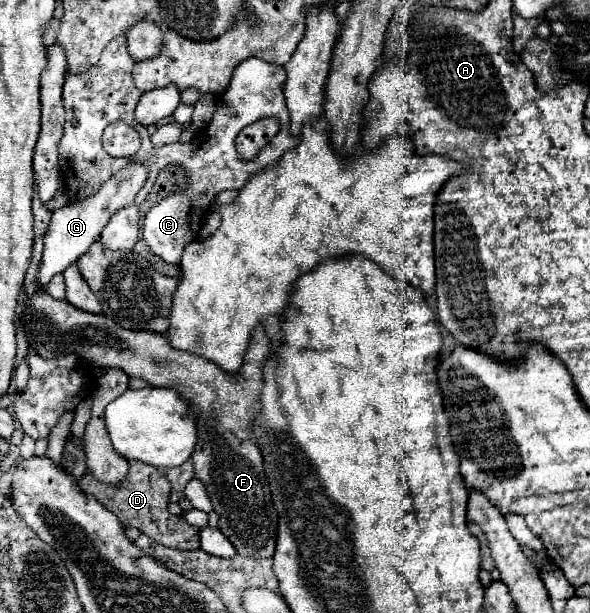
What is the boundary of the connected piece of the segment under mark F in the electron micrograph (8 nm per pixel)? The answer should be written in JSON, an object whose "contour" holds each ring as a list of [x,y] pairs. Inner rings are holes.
{"contour":[[[46,292],[26,294],[28,300],[22,300],[18,314],[24,324],[24,334],[30,344],[30,348],[40,354],[42,358],[54,358],[60,354],[76,352],[82,360],[86,360],[92,366],[106,366],[106,368],[120,368],[130,378],[142,378],[150,386],[158,388],[172,388],[180,394],[182,400],[186,400],[190,412],[196,416],[198,426],[198,444],[192,452],[192,462],[196,470],[196,478],[200,478],[206,484],[208,496],[214,504],[214,510],[220,514],[218,528],[222,534],[234,544],[238,554],[252,556],[252,558],[272,558],[276,550],[276,534],[278,534],[278,514],[272,504],[268,478],[264,472],[264,458],[258,448],[258,440],[252,430],[252,422],[256,420],[256,412],[260,410],[260,392],[264,384],[264,360],[272,356],[272,344],[266,338],[264,344],[264,328],[256,328],[248,346],[248,352],[244,356],[244,364],[238,374],[226,374],[212,362],[208,362],[202,356],[196,356],[186,350],[176,350],[168,344],[168,340],[162,334],[146,332],[146,330],[126,330],[114,320],[106,318],[104,314],[90,314],[84,310],[74,308],[66,300],[54,300]]]}

